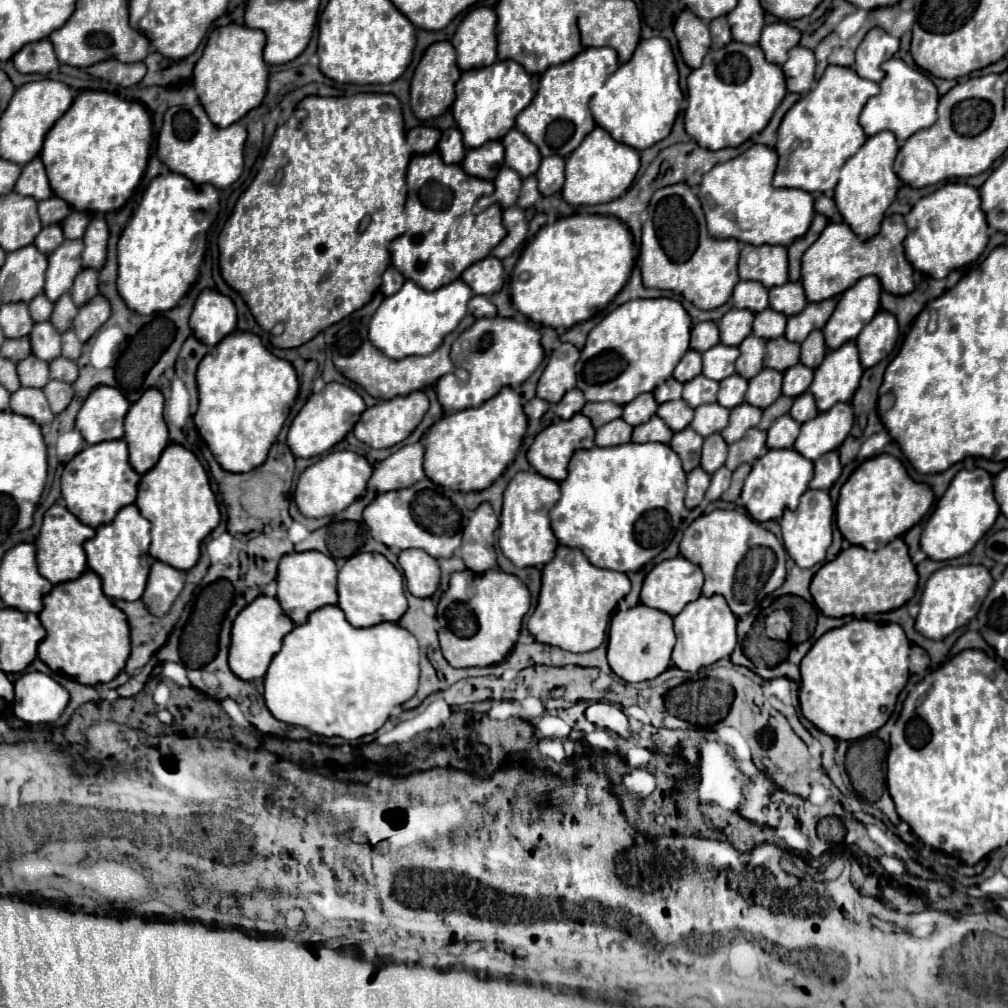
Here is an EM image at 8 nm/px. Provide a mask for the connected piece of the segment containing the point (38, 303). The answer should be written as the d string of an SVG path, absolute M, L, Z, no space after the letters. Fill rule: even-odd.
M40 293L38 297L34 297L30 303L30 315L34 317L34 321L48 321L50 315L52 315L52 309L54 309L54 303L44 295Z

